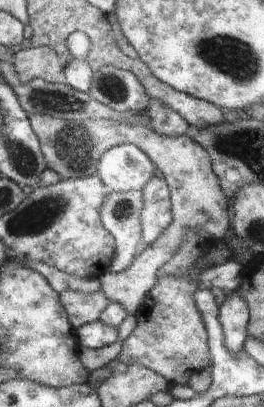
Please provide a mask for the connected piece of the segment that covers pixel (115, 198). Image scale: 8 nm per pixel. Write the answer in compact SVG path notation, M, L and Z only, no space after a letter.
M111 190L101 209L103 225L115 237L115 257L110 271L121 274L141 250L140 212L143 195L136 190L117 192Z

